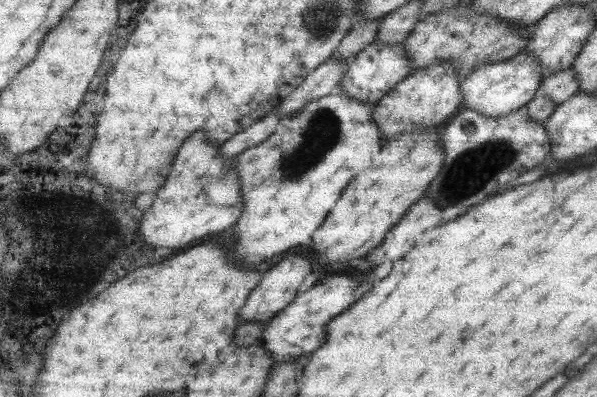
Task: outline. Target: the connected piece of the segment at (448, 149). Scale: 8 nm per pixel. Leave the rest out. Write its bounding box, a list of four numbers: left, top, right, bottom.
[424,108,552,209]

